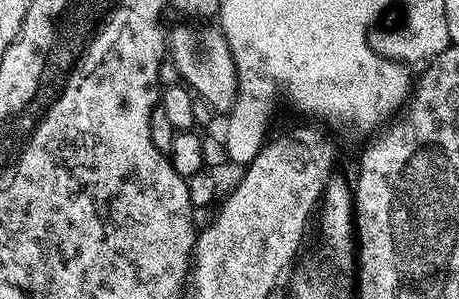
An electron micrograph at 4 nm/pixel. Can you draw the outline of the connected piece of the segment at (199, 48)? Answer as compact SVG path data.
M186 22L178 23L182 24L176 25L174 29L171 27L168 32L168 59L176 66L181 83L215 113L229 113L238 97L238 75L234 69L232 50L224 38L221 27L211 26L206 22L197 26L191 26Z

